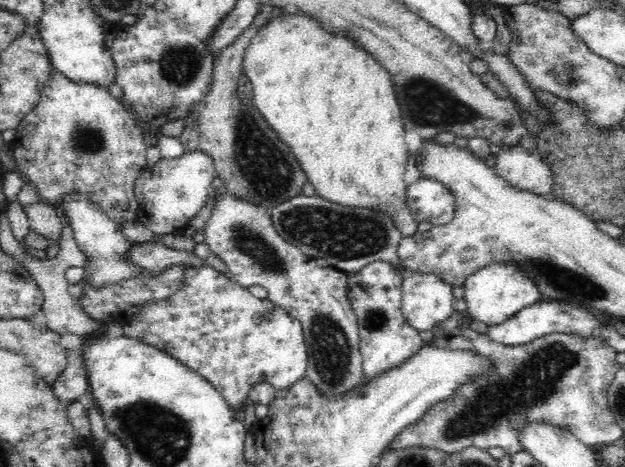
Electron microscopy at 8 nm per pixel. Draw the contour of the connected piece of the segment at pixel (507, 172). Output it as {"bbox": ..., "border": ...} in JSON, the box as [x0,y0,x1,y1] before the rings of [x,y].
{"bbox":[493,146,554,200],"border":[[[522,146],[501,148],[493,169],[510,186],[554,200],[554,173],[537,152],[526,150]]]}

